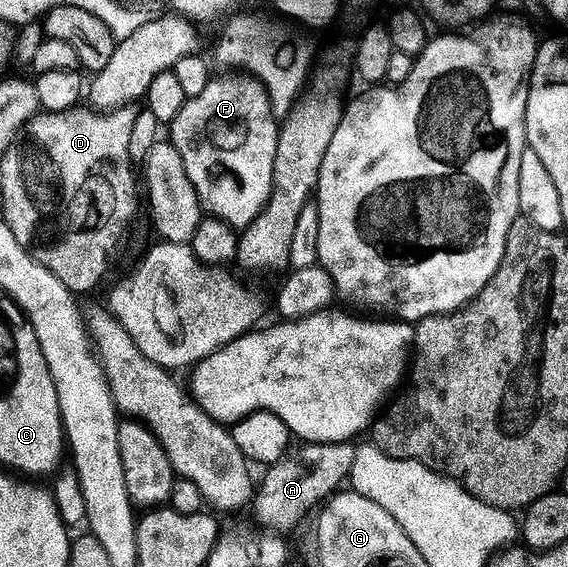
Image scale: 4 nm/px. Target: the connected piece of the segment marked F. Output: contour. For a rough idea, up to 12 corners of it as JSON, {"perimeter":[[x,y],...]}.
{"perimeter":[[213,77],[170,124],[201,206],[237,232],[268,206],[268,91]]}

